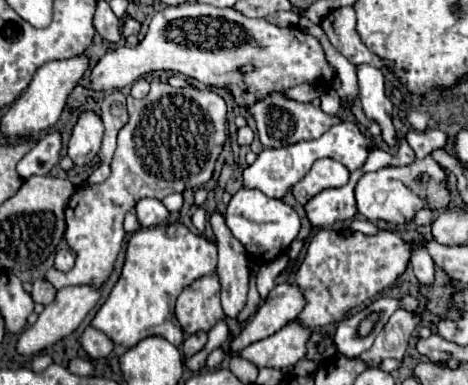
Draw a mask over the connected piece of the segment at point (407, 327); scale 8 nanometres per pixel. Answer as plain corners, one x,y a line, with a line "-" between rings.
396,309
396,313
390,317
390,321
384,325
384,329
378,333
374,345
364,351
358,359
364,361
368,367
376,367
382,359
402,359
406,345
414,331
422,325
422,319
418,313
408,313
406,309

